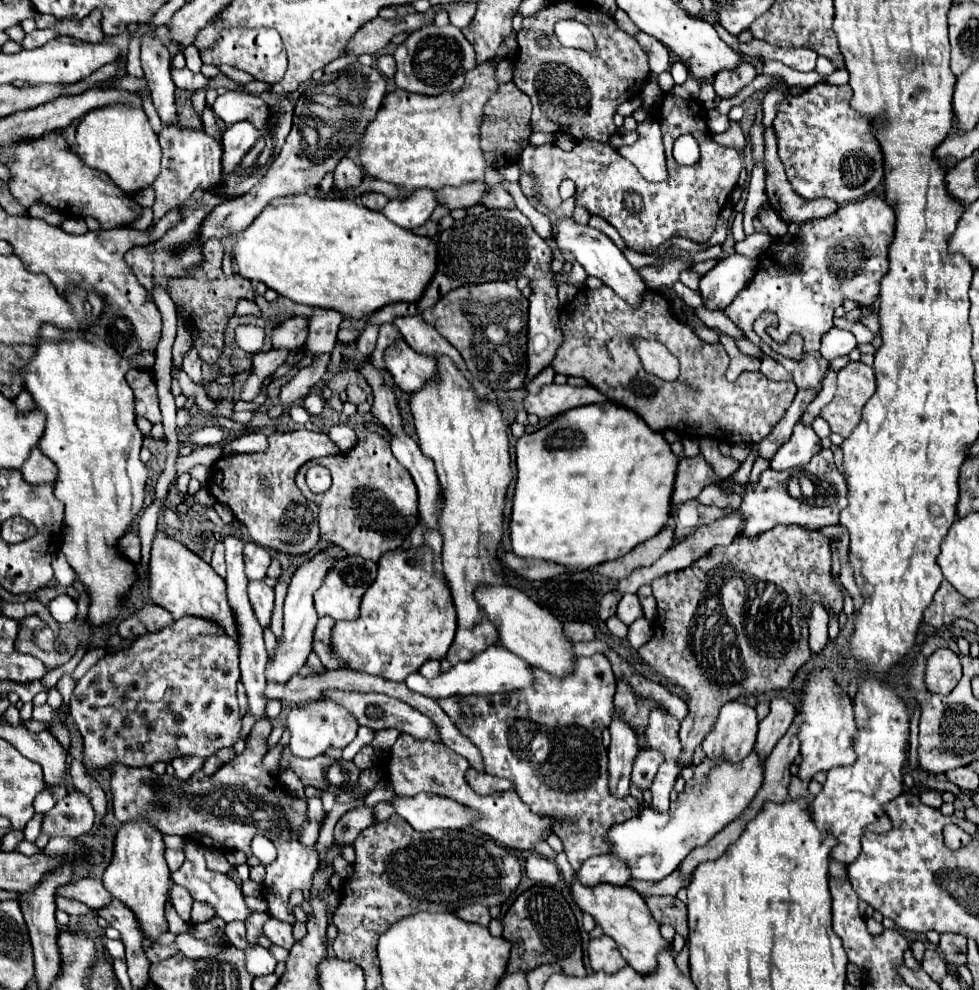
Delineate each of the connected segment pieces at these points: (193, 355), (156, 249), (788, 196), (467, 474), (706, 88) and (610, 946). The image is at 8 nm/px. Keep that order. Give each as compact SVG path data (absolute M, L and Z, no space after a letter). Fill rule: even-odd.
M190 348L190 352L184 356L182 370L184 370L196 384L200 384L200 378L202 378L202 376L200 376L200 366L202 366L202 360L200 360L196 348Z
M164 124L162 132L158 134L160 146L164 150L162 154L162 172L152 184L156 190L156 202L152 206L156 224L166 212L180 210L180 222L174 224L160 240L146 244L146 246L134 246L126 252L124 260L128 262L128 268L134 272L138 282L148 290L148 294L154 292L156 286L168 290L168 282L172 278L182 278L194 272L202 266L202 246L200 230L204 226L206 216L218 206L232 198L226 194L214 192L222 186L222 144L208 136L200 128L188 128L188 126L176 126L176 124Z
M764 136L766 142L766 194L770 206L780 214L784 222L806 222L836 212L838 204L828 198L804 200L796 194L788 182L784 164L776 152L774 136Z
M448 356L436 358L436 372L438 372L438 380L428 380L420 390L416 390L410 396L410 410L412 410L420 450L434 460L436 472L440 476L440 484L444 488L444 508L440 522L440 528L444 532L444 552L442 552L444 578L450 586L458 614L456 638L446 658L450 660L450 664L456 664L460 660L470 660L476 652L482 652L488 644L498 642L496 626L488 622L484 612L480 612L476 600L472 600L472 588L476 588L476 584L504 584L502 566L496 560L494 552L502 538L502 508L504 508L508 484L512 480L512 470L510 470L510 454L508 454L508 426L504 422L504 414L500 406L476 396L470 380Z
M710 82L702 84L702 92L700 92L700 102L704 104L704 108L714 108L714 98L716 98L716 92L714 92L714 86Z
M608 936L592 938L588 944L588 956L592 970L602 970L606 974L614 974L626 966L626 960L616 948L616 942Z

